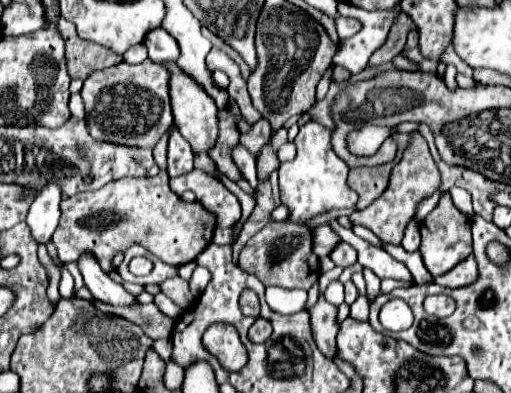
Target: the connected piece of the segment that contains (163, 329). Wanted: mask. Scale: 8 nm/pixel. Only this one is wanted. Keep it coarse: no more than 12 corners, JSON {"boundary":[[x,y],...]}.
{"boundary":[[155,304],[97,308],[135,322],[157,340],[169,338],[173,320]]}

